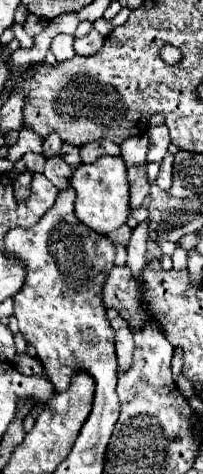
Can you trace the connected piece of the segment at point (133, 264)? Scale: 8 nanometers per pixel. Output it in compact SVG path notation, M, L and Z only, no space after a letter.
M145 219L143 223L139 223L133 229L131 241L127 245L127 267L131 269L131 273L139 273L139 269L143 269L145 263L145 249L147 249L147 239L149 239L149 219Z

